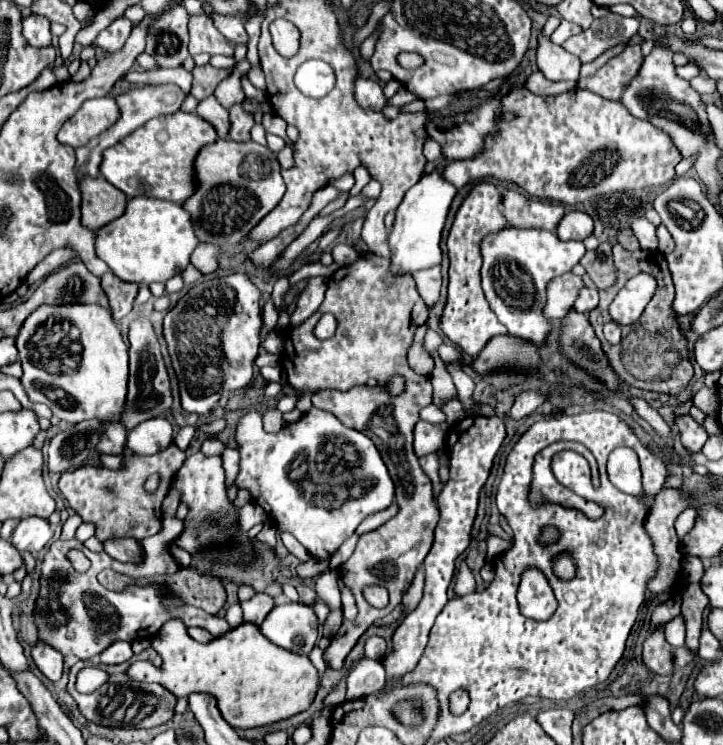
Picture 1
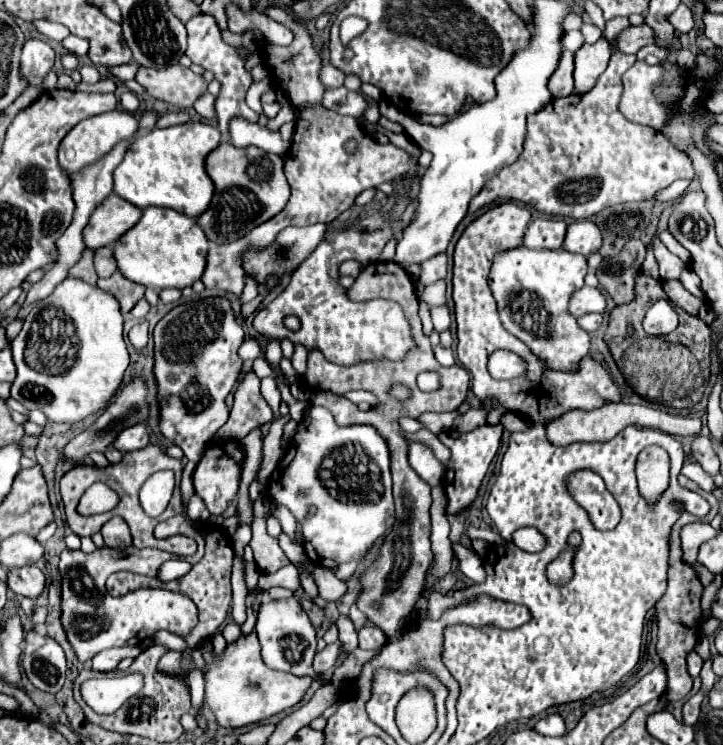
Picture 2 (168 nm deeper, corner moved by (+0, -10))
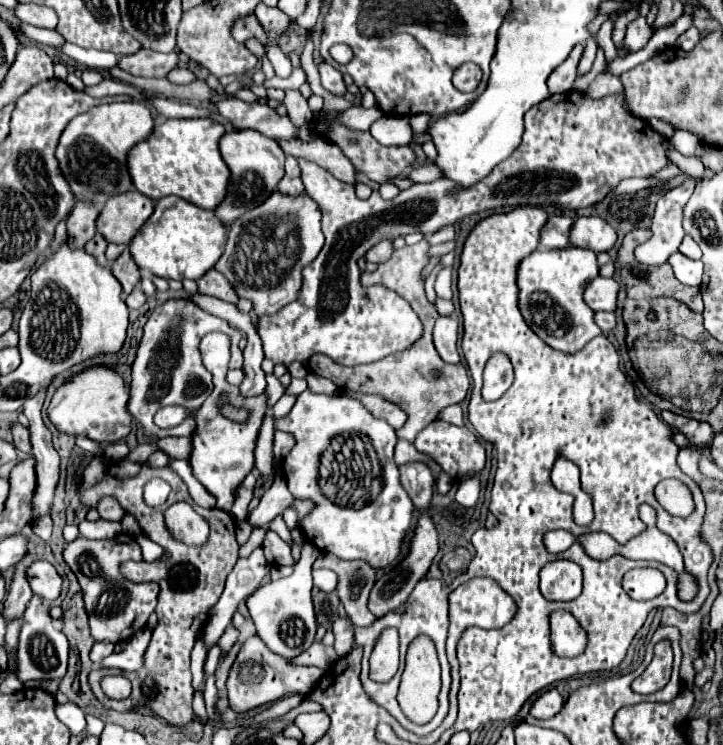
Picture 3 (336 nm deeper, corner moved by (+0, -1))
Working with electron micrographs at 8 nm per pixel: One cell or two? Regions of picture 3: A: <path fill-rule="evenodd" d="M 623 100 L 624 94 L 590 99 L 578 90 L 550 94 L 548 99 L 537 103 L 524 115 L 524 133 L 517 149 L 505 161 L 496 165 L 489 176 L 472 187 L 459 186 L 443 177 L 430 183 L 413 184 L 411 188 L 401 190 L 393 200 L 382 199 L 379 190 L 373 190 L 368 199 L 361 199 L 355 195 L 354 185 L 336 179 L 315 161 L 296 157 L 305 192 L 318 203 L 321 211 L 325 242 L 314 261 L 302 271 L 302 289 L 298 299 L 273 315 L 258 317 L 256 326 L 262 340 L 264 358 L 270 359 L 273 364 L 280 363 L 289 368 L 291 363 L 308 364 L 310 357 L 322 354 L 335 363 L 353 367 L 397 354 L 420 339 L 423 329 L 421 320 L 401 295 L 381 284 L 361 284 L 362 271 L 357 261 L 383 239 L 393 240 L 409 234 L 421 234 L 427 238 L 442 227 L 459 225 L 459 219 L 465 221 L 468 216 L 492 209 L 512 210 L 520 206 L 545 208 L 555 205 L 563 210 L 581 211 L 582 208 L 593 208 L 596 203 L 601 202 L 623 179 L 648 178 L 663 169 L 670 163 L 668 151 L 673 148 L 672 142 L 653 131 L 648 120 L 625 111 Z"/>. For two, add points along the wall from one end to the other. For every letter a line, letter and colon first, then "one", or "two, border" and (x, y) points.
A: one

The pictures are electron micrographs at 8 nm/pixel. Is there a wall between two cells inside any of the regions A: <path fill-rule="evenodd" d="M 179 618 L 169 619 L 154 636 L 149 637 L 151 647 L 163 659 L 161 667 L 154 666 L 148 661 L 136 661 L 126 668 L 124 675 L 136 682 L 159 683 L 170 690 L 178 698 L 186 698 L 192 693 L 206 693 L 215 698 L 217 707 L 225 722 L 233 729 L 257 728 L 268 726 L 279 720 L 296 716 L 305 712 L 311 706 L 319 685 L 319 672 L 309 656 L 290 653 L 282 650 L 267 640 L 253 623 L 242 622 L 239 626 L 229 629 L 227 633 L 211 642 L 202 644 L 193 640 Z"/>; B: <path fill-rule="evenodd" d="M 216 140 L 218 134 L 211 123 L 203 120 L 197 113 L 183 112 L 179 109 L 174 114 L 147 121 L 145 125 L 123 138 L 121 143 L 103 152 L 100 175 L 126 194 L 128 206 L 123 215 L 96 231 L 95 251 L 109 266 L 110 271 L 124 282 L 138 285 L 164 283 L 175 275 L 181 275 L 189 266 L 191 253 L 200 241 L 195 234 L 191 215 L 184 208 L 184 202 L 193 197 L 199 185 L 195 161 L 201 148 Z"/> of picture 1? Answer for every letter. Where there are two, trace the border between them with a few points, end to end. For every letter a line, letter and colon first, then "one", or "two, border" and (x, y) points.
A: one
B: two, border (128, 199), (137, 195), (148, 195), (183, 205)

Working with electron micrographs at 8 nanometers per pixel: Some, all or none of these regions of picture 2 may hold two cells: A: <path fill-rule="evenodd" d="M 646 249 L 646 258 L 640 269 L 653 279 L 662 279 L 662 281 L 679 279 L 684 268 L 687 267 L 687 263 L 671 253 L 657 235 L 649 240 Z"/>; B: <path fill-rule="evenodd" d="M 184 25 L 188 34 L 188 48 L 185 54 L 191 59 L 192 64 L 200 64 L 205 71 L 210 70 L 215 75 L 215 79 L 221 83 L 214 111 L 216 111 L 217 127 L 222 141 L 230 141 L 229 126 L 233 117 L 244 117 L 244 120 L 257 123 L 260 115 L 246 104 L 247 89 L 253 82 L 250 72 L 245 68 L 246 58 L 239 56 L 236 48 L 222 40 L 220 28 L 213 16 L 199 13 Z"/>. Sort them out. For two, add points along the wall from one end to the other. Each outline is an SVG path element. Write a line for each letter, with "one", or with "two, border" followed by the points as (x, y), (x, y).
A: two, border (647, 246), (651, 249), (656, 261), (660, 278)
B: one

